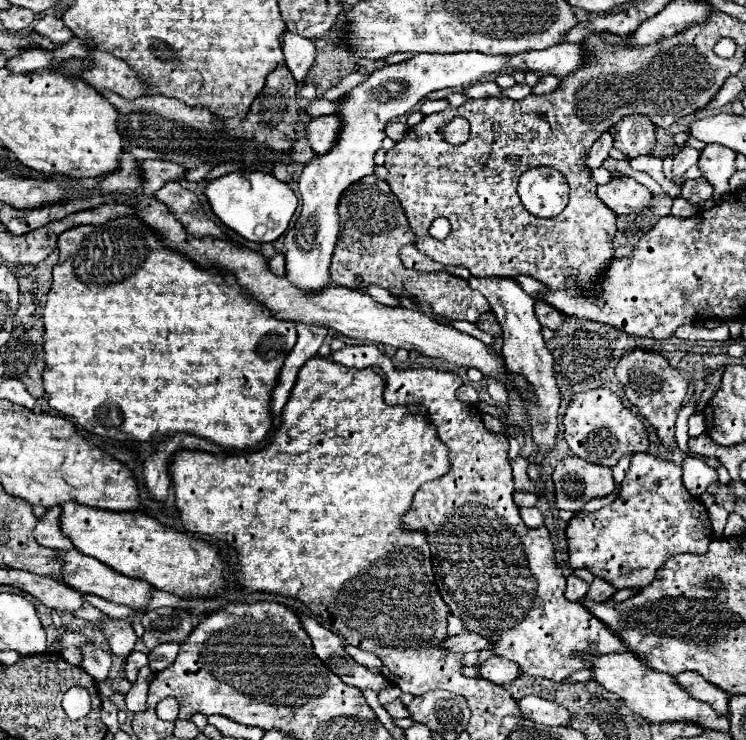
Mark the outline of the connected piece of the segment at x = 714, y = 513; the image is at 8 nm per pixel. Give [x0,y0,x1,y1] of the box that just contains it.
[708,503,728,537]

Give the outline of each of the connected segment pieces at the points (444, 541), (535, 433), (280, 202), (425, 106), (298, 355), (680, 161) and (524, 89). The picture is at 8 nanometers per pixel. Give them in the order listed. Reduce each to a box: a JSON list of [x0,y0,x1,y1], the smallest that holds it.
[[330,345,628,681],[468,277,560,465],[206,171,298,243],[420,99,450,115],[272,321,328,421],[672,147,700,187],[502,83,532,99]]

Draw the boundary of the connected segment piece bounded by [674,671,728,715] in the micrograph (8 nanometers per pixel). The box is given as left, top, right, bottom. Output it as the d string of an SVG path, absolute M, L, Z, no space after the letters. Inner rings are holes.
M678 673L674 675L676 683L688 691L688 695L692 695L698 701L706 701L710 705L714 705L714 709L722 715L728 715L728 693L724 693L720 687L704 681L704 677L700 677L700 673Z

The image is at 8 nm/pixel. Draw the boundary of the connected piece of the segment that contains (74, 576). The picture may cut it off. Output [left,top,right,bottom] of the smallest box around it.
[58,551,156,611]

